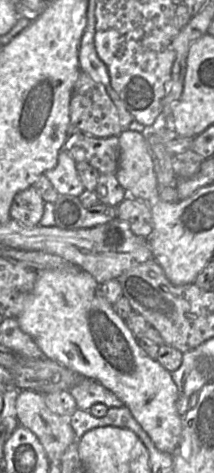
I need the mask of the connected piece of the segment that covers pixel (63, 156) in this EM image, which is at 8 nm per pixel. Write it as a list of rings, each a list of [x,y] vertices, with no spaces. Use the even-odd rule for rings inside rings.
[[[64,150],[59,153],[57,164],[44,174],[60,195],[78,197],[85,188],[78,176],[75,160]]]

